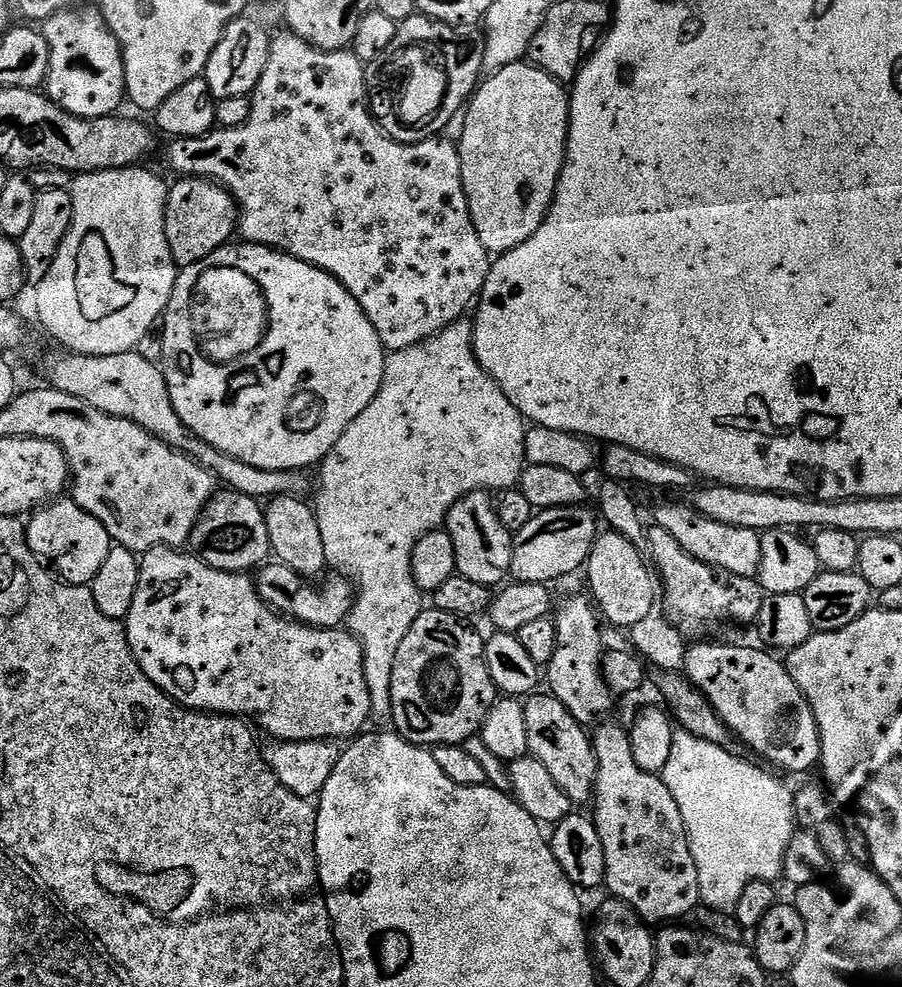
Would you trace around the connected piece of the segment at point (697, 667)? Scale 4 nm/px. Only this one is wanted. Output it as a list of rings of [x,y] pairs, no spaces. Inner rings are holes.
[[[692,644],[685,654],[683,671],[686,673],[689,680],[691,680],[694,687],[699,688],[701,694],[712,703],[714,710],[721,719],[724,720],[725,726],[730,728],[739,739],[741,736],[741,738],[744,739],[758,755],[765,756],[766,759],[774,764],[778,764],[782,768],[785,768],[788,772],[808,772],[812,767],[815,769],[820,762],[820,731],[816,725],[816,719],[812,713],[812,707],[808,705],[808,700],[802,694],[802,690],[798,690],[794,678],[790,678],[787,667],[785,667],[781,661],[779,664],[779,662],[772,657],[775,655],[773,655],[771,651],[763,651],[764,652],[759,652],[756,648],[739,648],[736,644]]]

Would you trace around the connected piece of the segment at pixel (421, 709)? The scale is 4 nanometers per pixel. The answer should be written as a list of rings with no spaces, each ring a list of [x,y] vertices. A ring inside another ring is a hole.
[[[432,606],[427,610],[421,611],[420,617],[414,622],[414,626],[410,626],[410,634],[406,634],[406,638],[402,638],[402,646],[398,646],[398,654],[394,658],[394,678],[390,678],[390,696],[392,698],[390,723],[393,724],[391,724],[391,727],[399,735],[403,736],[405,740],[409,740],[411,744],[419,744],[421,746],[435,746],[437,744],[463,745],[468,742],[464,740],[470,739],[471,736],[473,739],[479,733],[480,727],[484,724],[486,714],[496,705],[498,689],[496,683],[490,678],[490,670],[486,666],[486,658],[484,657],[485,637],[483,635],[480,637],[468,624],[471,623],[465,622],[452,612],[443,612]]]

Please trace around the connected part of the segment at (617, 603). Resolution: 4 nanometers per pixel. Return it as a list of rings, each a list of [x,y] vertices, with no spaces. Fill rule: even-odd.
[[[608,530],[605,533],[605,536],[604,533],[597,535],[592,552],[588,555],[586,573],[588,584],[592,587],[591,595],[607,623],[609,620],[612,624],[631,626],[641,622],[658,604],[658,584],[645,557],[633,544],[618,532]]]

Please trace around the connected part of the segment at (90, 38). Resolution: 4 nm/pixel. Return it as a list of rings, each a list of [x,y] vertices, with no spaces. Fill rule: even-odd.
[[[80,11],[54,12],[50,19],[43,21],[42,31],[50,46],[50,66],[43,87],[46,89],[48,99],[53,100],[62,110],[84,120],[93,120],[119,113],[120,103],[125,103],[124,50],[116,41],[116,35],[108,29],[108,23],[104,21],[99,11]]]

